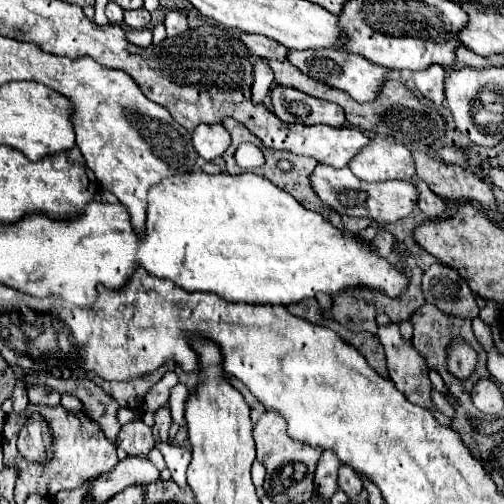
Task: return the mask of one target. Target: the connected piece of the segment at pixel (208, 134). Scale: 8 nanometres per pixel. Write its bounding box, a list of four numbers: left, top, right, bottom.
[193,124,231,162]

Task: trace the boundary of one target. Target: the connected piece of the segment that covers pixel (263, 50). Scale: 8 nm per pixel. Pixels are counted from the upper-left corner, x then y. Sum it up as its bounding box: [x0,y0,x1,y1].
[241,34,289,60]

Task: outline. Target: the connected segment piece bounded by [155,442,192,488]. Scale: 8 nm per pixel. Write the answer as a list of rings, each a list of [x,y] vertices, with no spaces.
[[[157,442],[155,448],[161,450],[161,454],[165,456],[165,460],[167,460],[167,468],[171,470],[173,480],[175,480],[179,486],[187,488],[185,472],[187,472],[189,462],[191,462],[192,459],[191,450],[182,444],[170,442]]]

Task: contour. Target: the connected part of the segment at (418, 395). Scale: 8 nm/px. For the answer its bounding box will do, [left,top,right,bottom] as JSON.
[377,324,435,410]

